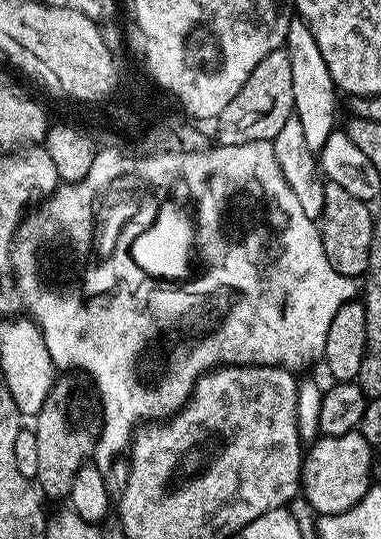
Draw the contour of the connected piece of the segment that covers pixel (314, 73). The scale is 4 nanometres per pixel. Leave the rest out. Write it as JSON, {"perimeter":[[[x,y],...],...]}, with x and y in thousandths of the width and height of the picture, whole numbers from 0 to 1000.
{"perimeter":[[[785,33],[764,35],[745,91],[759,104],[766,128],[772,215],[795,232],[798,260],[806,262],[808,275],[829,286],[845,278],[861,252],[879,243],[887,165],[801,39]]]}

